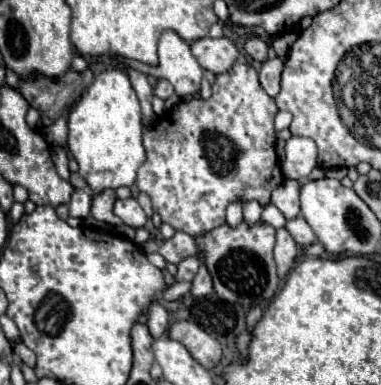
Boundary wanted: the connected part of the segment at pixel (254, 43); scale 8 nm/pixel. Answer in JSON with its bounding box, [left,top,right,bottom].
[245,36,267,62]

